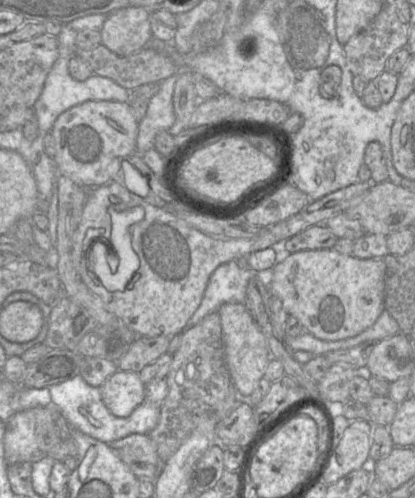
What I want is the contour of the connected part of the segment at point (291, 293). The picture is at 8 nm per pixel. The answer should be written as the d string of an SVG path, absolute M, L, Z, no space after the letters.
M331 248L303 250L280 256L268 274L268 287L272 296L282 301L287 313L297 318L309 333L322 340L336 341L360 334L372 326L385 310L385 273L386 264L383 257L360 259Z

